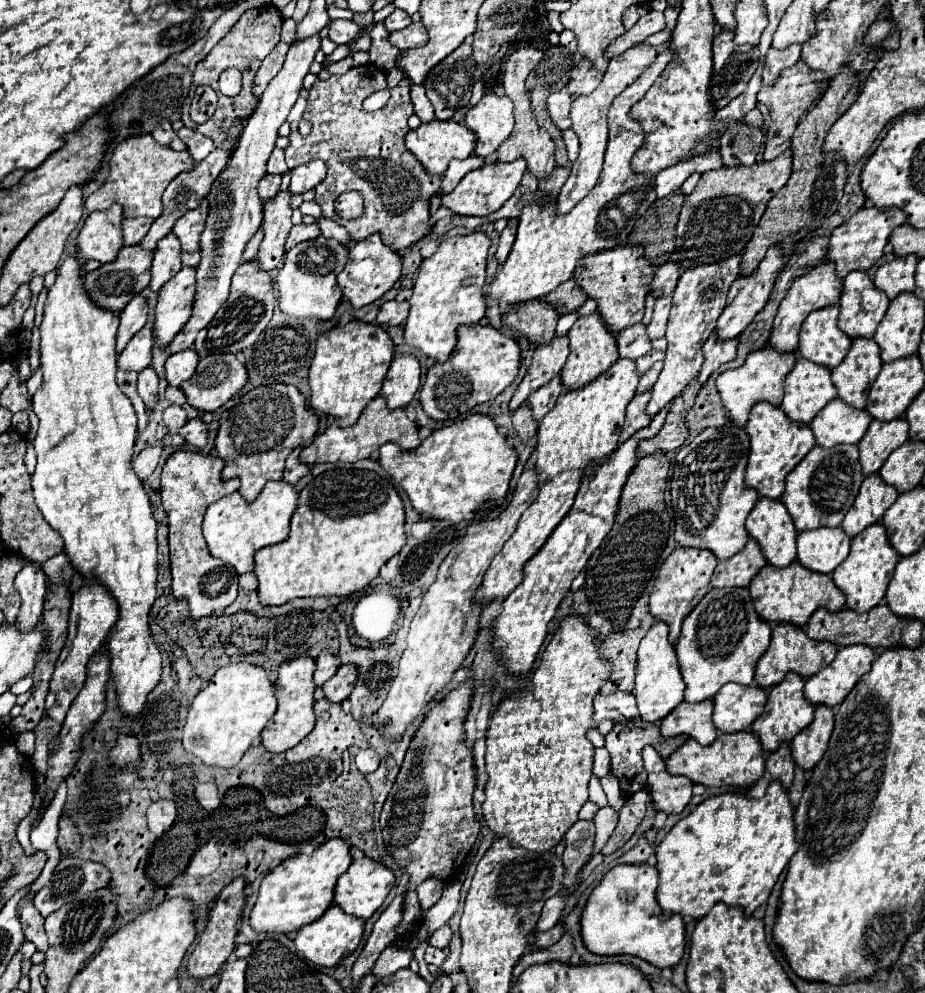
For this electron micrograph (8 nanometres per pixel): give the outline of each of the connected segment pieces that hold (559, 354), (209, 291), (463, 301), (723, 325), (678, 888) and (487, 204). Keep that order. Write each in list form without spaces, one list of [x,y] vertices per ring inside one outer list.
[[[554,337],[550,345],[540,345],[534,351],[532,365],[530,365],[526,377],[522,379],[522,383],[518,385],[508,409],[516,411],[530,397],[532,391],[536,391],[542,385],[546,385],[548,381],[552,381],[552,377],[558,377],[568,359],[568,353],[570,353],[568,337]]]
[[[308,37],[306,41],[298,41],[292,45],[292,49],[286,55],[286,61],[280,69],[280,73],[268,83],[266,91],[262,93],[256,111],[250,115],[244,133],[238,139],[238,145],[228,159],[228,165],[220,173],[220,177],[212,183],[212,189],[208,193],[208,219],[206,229],[200,237],[200,265],[196,267],[196,297],[192,307],[192,317],[184,325],[184,329],[174,337],[174,341],[168,345],[170,353],[178,353],[184,349],[190,349],[194,345],[196,333],[206,327],[216,311],[224,305],[230,293],[230,277],[242,263],[242,251],[246,243],[252,239],[252,235],[258,231],[262,223],[262,199],[258,197],[258,181],[262,175],[266,175],[266,161],[274,149],[278,127],[286,121],[292,105],[300,97],[302,79],[310,71],[310,63],[314,61],[316,51],[320,49],[320,37]]]
[[[474,231],[470,235],[456,235],[456,237],[444,239],[438,245],[436,253],[420,263],[418,277],[416,277],[416,283],[412,287],[412,297],[410,297],[410,315],[404,323],[404,343],[408,347],[422,351],[428,359],[436,363],[444,363],[456,345],[456,329],[460,325],[476,325],[484,317],[486,303],[484,303],[482,287],[484,287],[484,277],[486,277],[484,269],[486,269],[488,249],[490,249],[488,235],[484,231]]]
[[[772,247],[772,249],[768,249],[766,257],[762,259],[762,263],[758,265],[758,269],[756,269],[752,275],[748,275],[748,277],[744,277],[744,279],[738,277],[738,279],[732,283],[732,287],[730,287],[730,291],[728,291],[726,307],[724,307],[722,315],[718,317],[718,323],[716,323],[716,329],[714,329],[716,335],[718,335],[722,341],[736,337],[748,323],[752,323],[754,315],[766,305],[766,301],[768,301],[768,297],[770,297],[770,291],[772,291],[772,285],[774,285],[774,279],[776,279],[776,275],[780,273],[782,267],[784,267],[784,253],[778,251],[778,247]]]
[[[772,781],[766,795],[760,799],[746,797],[736,791],[726,791],[702,801],[686,819],[680,819],[656,849],[660,885],[656,891],[658,905],[666,915],[680,913],[694,919],[704,917],[714,903],[724,901],[726,905],[738,905],[750,917],[756,907],[768,901],[774,883],[784,871],[788,859],[796,853],[796,825],[794,807],[788,791],[780,781]]]
[[[516,159],[514,163],[488,163],[476,171],[470,171],[452,193],[442,195],[442,207],[448,207],[456,215],[474,215],[484,217],[488,213],[498,211],[516,191],[516,187],[522,181],[522,175],[526,173],[526,163],[522,159]]]

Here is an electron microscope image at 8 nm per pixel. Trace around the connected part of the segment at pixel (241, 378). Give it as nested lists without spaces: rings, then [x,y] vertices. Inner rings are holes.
[[[234,353],[200,359],[196,373],[182,383],[188,403],[200,411],[216,411],[248,383],[248,371]]]

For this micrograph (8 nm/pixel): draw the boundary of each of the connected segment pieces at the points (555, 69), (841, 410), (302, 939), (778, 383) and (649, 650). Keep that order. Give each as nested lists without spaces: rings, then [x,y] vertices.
[[[560,45],[550,47],[546,51],[544,59],[536,65],[536,69],[526,79],[526,89],[528,89],[528,95],[530,95],[532,113],[536,117],[536,123],[550,133],[550,137],[552,137],[552,141],[556,145],[556,167],[566,167],[568,157],[566,157],[566,147],[564,147],[560,129],[556,129],[552,125],[552,119],[548,117],[546,99],[548,99],[550,93],[560,91],[570,79],[572,57],[568,59],[568,55],[560,57],[560,55],[552,53],[552,51],[568,51],[568,49],[570,49],[570,45],[568,47],[560,47]]]
[[[836,397],[812,419],[810,429],[818,445],[832,447],[836,443],[858,443],[870,421],[868,411],[856,409]]]
[[[330,905],[330,909],[320,919],[316,919],[314,923],[304,925],[298,931],[298,935],[294,939],[294,945],[304,955],[304,959],[308,959],[310,963],[314,963],[318,967],[334,967],[358,947],[358,943],[362,939],[362,933],[364,933],[364,921],[344,913],[336,905]]]
[[[766,345],[758,351],[750,351],[744,365],[738,369],[730,369],[718,375],[716,379],[716,387],[720,391],[726,415],[736,421],[738,425],[744,425],[748,421],[748,413],[750,409],[758,403],[758,401],[768,401],[772,405],[780,405],[782,395],[784,395],[784,379],[790,373],[792,365],[798,359],[798,351],[776,351],[774,347]]]
[[[656,621],[638,647],[638,665],[636,665],[636,687],[632,691],[638,701],[638,711],[644,721],[658,723],[662,721],[682,699],[684,699],[684,681],[680,677],[680,665],[674,645],[668,641],[668,625]]]

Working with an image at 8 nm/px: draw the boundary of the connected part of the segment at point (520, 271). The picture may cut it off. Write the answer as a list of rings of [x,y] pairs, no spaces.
[[[662,51],[652,67],[648,67],[624,93],[612,101],[608,111],[608,149],[604,155],[604,169],[598,183],[570,213],[556,217],[556,207],[538,199],[538,205],[526,205],[520,215],[518,235],[514,247],[502,265],[496,279],[488,285],[488,297],[502,305],[520,305],[526,301],[544,299],[550,291],[568,281],[582,257],[596,255],[600,251],[618,247],[626,243],[628,233],[634,223],[646,213],[646,209],[656,201],[654,181],[630,171],[630,159],[634,151],[642,145],[642,129],[636,121],[628,117],[630,107],[644,97],[656,77],[670,61],[670,51]]]

